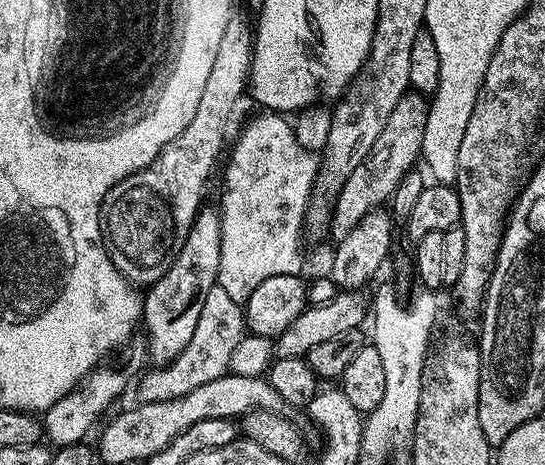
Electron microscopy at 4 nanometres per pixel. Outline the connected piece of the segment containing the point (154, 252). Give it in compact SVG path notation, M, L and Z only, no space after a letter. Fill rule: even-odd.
M237 16L229 18L215 52L215 64L211 64L207 84L203 84L199 108L195 108L195 116L191 116L191 124L166 144L147 168L128 174L122 182L112 186L103 200L101 239L105 251L118 272L134 287L148 288L158 282L163 272L171 268L187 240L191 224L203 205L201 197L213 174L213 165L221 149L222 154L226 149L225 129L229 126L229 117L249 84L254 33L250 19L248 22Z

